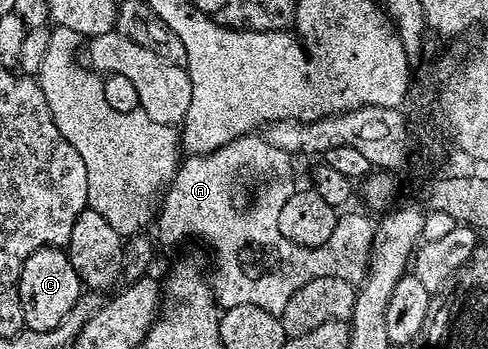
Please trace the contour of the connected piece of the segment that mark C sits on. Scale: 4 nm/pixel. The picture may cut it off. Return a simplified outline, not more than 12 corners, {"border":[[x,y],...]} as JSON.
{"border":[[61,248],[25,258],[28,332],[61,326],[84,291]]}

